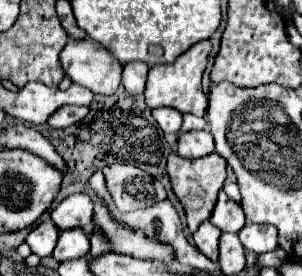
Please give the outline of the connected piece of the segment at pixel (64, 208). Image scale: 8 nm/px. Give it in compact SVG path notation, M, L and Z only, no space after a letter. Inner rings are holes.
M84 193L70 195L52 211L52 221L56 221L60 231L74 227L86 229L92 223L92 201Z

